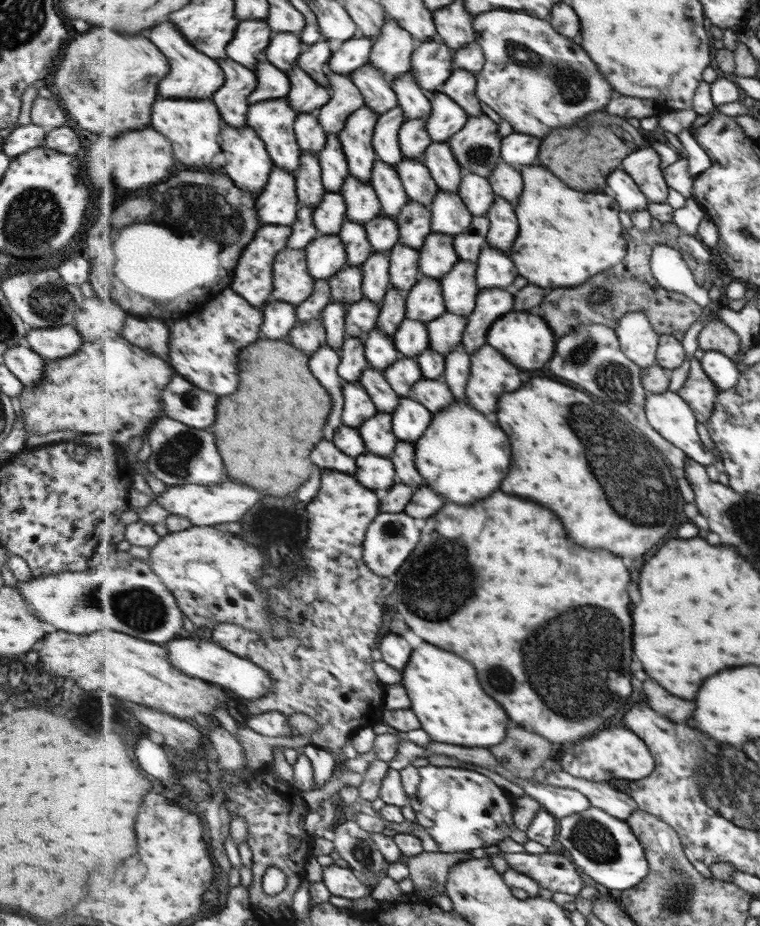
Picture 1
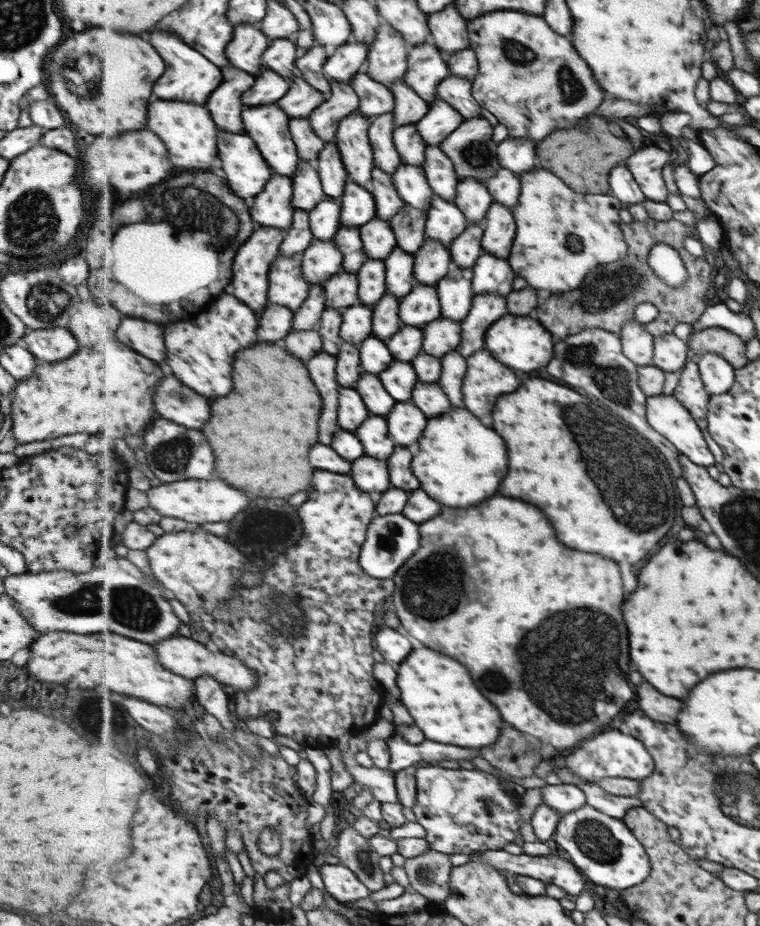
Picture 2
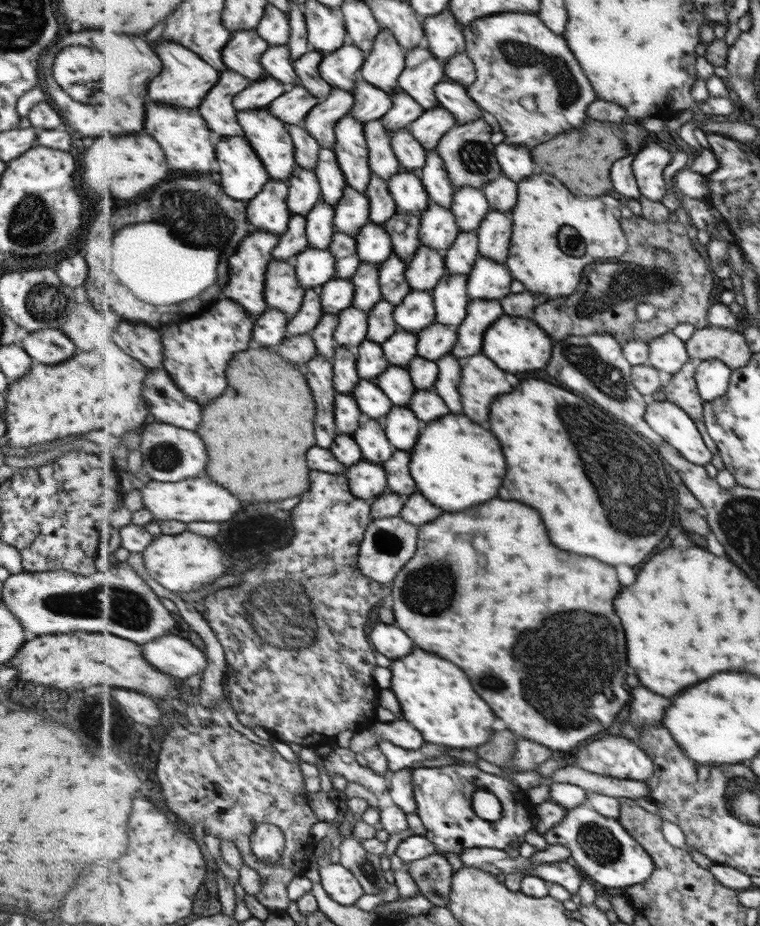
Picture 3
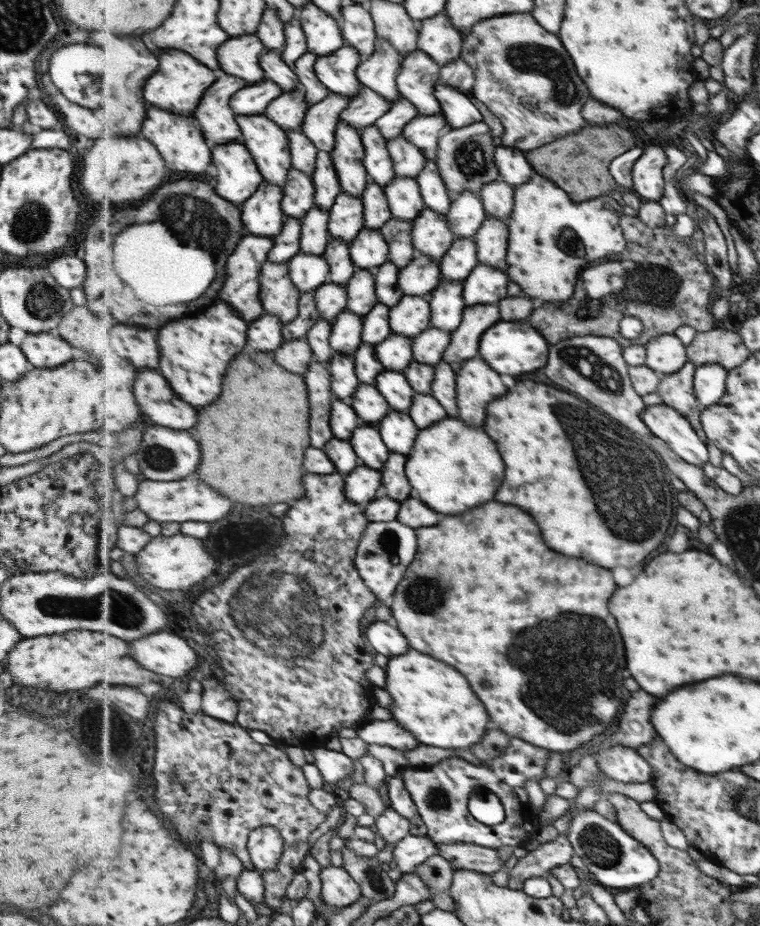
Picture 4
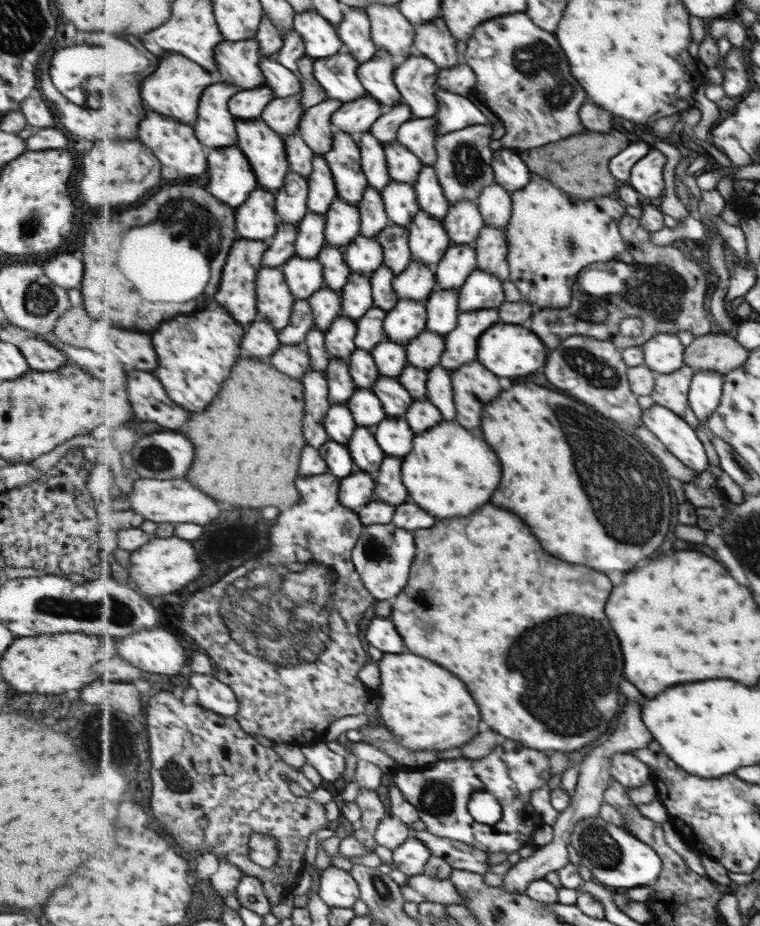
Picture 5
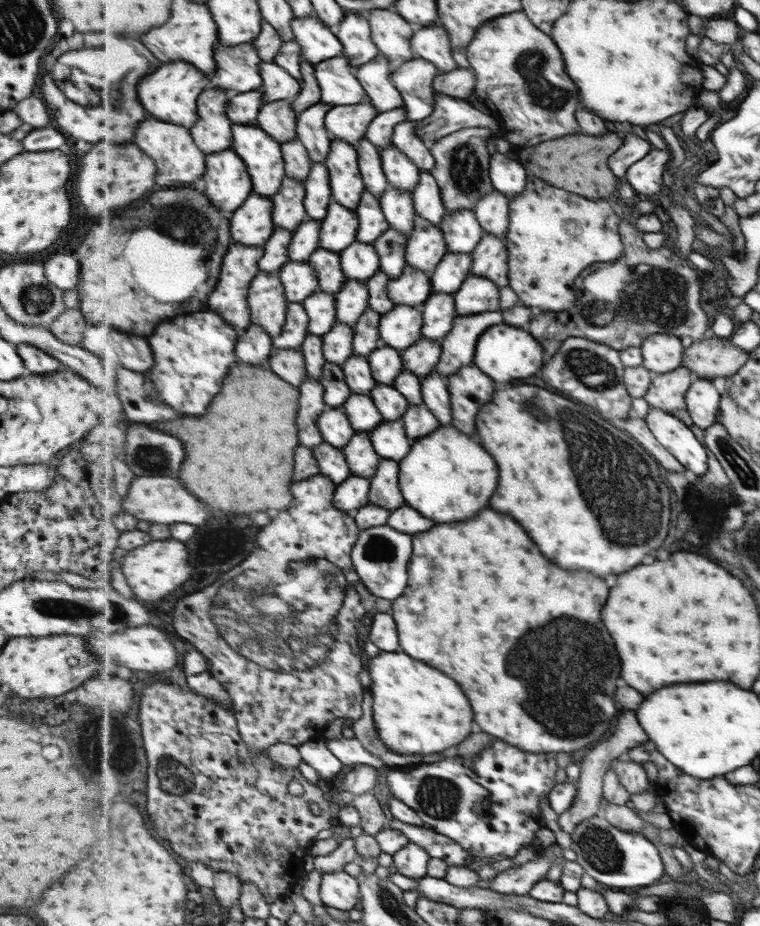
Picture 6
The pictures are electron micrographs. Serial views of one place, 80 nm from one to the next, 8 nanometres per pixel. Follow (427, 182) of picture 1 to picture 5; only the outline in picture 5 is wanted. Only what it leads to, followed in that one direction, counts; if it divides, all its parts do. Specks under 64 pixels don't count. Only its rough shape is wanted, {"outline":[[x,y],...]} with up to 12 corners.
{"outline":[[414,183],[382,190],[390,222],[410,228],[422,209]]}

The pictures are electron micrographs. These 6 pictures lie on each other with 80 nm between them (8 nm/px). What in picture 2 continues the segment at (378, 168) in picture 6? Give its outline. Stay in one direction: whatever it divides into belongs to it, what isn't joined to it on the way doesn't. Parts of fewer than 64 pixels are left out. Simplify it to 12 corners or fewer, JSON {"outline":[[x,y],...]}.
{"outline":[[395,114],[369,129],[376,166],[391,174],[403,163],[395,148]]}

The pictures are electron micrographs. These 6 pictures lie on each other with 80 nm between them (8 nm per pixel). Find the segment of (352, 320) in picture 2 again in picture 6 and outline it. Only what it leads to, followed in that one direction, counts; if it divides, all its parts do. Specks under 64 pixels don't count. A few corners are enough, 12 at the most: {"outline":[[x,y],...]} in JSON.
{"outline":[[337,320],[322,337],[327,362],[354,355],[354,329]]}

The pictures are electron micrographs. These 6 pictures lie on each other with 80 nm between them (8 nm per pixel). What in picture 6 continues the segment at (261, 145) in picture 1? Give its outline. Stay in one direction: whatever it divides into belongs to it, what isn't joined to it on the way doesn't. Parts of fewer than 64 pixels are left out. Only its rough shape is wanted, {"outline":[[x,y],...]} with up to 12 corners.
{"outline":[[233,149],[209,154],[204,192],[231,219],[254,191]]}

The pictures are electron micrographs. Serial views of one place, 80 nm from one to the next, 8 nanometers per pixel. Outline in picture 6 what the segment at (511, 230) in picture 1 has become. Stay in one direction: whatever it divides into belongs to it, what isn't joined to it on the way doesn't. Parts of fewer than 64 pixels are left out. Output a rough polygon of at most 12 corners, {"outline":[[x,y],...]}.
{"outline":[[485,233],[472,252],[472,272],[509,286],[505,239]]}

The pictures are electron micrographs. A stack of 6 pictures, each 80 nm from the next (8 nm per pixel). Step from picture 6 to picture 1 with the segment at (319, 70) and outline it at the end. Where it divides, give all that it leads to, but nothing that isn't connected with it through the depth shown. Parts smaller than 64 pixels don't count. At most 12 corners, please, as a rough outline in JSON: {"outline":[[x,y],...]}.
{"outline":[[360,35],[332,53],[327,68],[349,78],[370,62],[375,38]]}

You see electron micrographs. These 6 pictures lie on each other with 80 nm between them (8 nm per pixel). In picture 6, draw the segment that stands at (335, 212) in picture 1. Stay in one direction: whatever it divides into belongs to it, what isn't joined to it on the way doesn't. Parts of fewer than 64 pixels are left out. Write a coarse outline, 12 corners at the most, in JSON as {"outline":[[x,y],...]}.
{"outline":[[308,218],[293,234],[290,261],[320,249],[321,224]]}

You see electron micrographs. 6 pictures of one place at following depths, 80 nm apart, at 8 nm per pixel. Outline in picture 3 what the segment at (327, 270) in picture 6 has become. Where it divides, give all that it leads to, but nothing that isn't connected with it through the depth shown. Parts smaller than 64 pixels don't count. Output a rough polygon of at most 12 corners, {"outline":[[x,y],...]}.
{"outline":[[336,232],[329,250],[335,278],[352,279],[363,263],[356,237]]}

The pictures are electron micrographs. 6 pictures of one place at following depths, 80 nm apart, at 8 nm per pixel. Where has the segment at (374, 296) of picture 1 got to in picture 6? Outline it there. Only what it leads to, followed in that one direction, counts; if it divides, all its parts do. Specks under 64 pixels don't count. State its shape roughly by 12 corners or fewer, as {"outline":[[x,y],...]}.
{"outline":[[348,279],[337,318],[353,328],[370,307],[366,281]]}

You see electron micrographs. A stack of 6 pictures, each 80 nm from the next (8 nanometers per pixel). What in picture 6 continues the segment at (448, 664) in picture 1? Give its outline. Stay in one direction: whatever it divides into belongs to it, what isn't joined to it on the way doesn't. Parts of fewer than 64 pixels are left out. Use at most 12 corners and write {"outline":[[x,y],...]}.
{"outline":[[409,654],[370,658],[381,740],[435,754],[473,732],[459,682]]}

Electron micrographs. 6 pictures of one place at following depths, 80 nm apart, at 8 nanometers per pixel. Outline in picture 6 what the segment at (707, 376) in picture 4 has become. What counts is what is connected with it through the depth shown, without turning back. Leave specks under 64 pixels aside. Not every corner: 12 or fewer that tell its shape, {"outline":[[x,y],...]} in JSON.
{"outline":[[695,376],[686,403],[695,425],[713,426],[721,382]]}

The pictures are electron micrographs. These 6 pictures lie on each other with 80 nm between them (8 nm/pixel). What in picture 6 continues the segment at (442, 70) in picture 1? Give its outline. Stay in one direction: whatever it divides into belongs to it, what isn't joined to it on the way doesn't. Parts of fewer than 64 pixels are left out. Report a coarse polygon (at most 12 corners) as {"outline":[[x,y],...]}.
{"outline":[[416,57],[392,73],[408,121],[435,111],[440,70]]}

